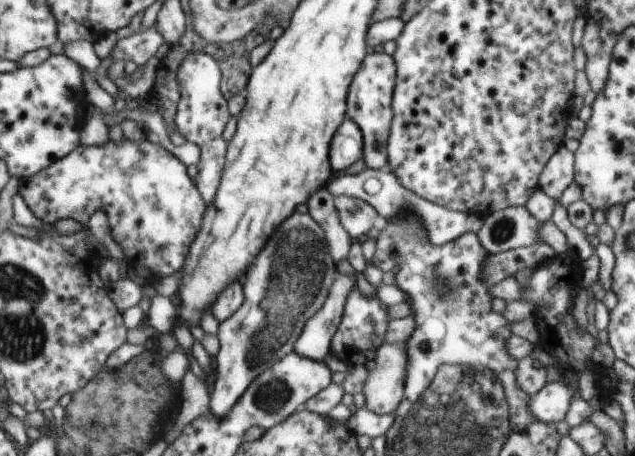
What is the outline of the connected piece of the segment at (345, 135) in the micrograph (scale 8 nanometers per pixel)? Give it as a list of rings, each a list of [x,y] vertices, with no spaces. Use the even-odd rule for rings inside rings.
[[[346,118],[342,129],[338,129],[338,137],[334,137],[334,153],[330,153],[330,161],[334,161],[334,171],[345,173],[361,157],[363,157],[362,132],[352,119]]]

